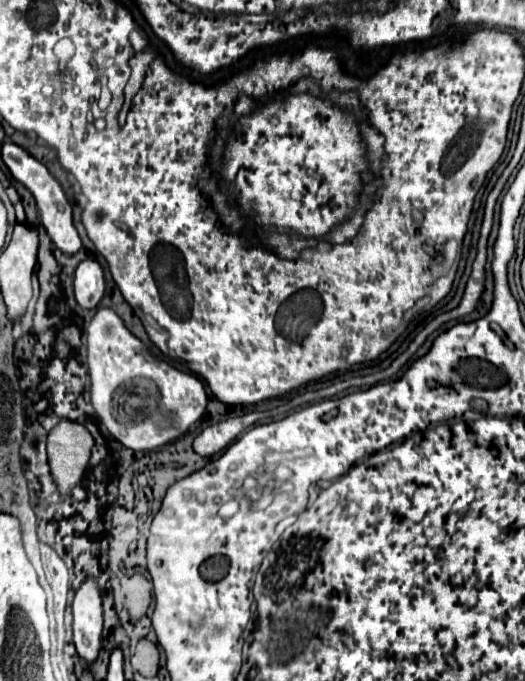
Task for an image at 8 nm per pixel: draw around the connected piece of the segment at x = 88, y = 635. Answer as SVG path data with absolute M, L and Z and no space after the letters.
M86 578L82 582L82 586L76 590L74 596L74 646L76 652L82 660L86 660L88 664L94 662L98 658L98 650L102 646L102 590L96 578Z

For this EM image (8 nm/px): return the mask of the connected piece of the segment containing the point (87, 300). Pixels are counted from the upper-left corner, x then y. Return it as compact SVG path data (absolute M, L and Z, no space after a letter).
M84 260L74 274L74 294L82 308L96 308L104 296L104 270L96 260Z

